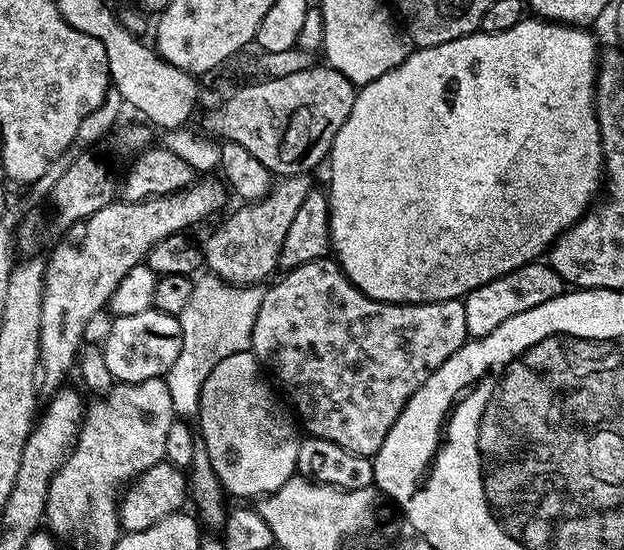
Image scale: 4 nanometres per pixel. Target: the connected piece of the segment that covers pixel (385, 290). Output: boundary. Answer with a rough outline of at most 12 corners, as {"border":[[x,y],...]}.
{"border":[[416,47],[331,147],[369,298],[536,263],[605,180],[597,48]]}

